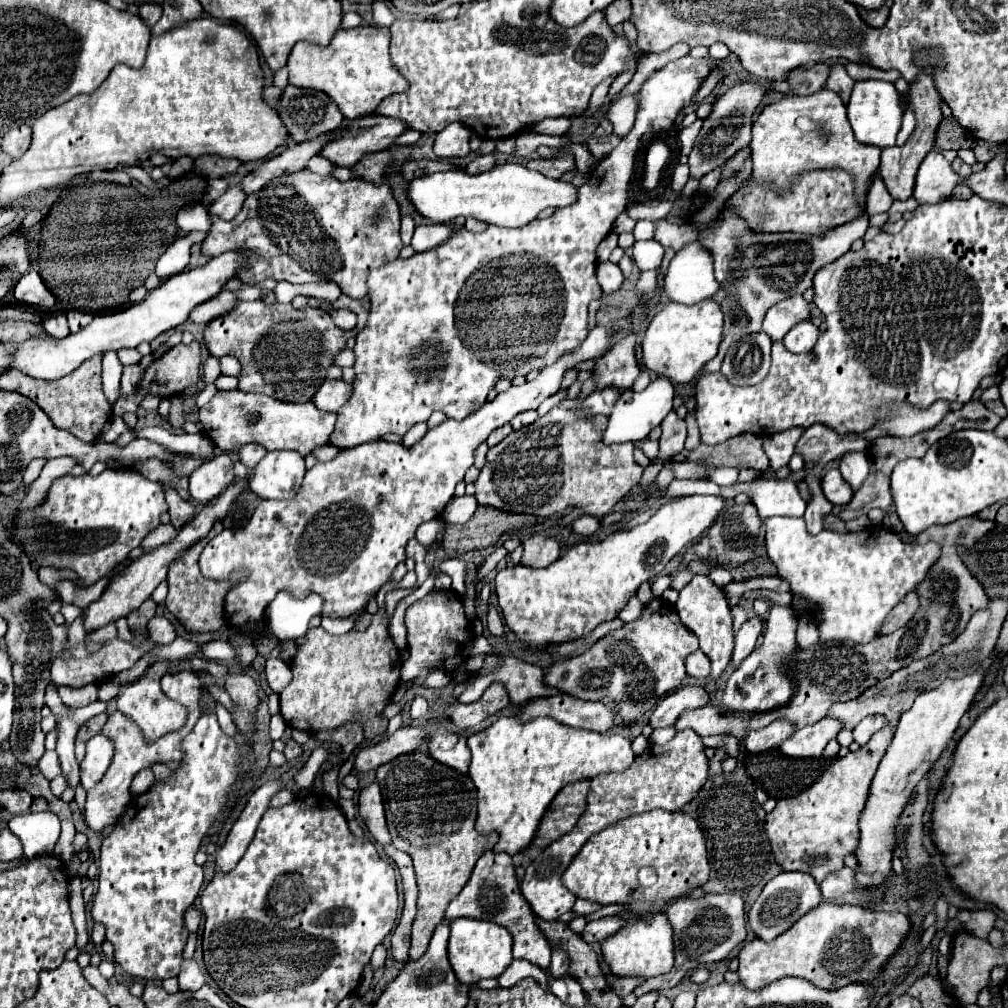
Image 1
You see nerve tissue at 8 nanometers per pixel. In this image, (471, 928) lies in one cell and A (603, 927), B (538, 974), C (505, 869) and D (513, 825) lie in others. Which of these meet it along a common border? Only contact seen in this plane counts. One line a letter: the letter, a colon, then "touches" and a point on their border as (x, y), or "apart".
A: apart
B: touches (506, 968)
C: touches (495, 923)
D: apart

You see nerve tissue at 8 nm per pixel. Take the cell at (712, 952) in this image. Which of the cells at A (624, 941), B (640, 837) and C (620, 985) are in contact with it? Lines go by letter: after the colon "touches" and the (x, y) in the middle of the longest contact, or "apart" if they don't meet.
A: touches (673, 949)
B: touches (674, 901)
C: touches (638, 984)

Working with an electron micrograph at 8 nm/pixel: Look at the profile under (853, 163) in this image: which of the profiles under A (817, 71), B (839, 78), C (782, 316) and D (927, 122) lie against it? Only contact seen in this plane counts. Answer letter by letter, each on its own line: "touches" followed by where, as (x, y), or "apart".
A: touches (805, 95)
B: touches (836, 94)
C: apart
D: touches (879, 160)

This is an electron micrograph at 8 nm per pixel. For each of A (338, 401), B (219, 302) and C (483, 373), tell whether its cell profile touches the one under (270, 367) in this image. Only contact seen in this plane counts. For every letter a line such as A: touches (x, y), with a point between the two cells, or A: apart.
A: touches (317, 388)
B: touches (223, 314)
C: touches (367, 317)

